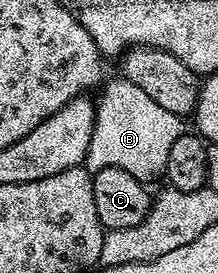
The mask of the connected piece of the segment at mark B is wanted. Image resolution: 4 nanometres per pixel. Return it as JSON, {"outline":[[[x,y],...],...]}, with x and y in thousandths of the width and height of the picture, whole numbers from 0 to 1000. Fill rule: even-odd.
{"outline":[[[573,282],[537,286],[505,308],[491,300],[463,322],[468,352],[440,363],[436,465],[422,473],[417,527],[404,531],[385,597],[417,630],[528,612],[569,619],[569,634],[606,634],[606,648],[628,656],[693,663],[757,630],[771,557],[807,502],[844,491],[844,436],[716,385],[716,370],[606,311],[606,297]]]}

